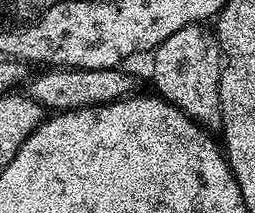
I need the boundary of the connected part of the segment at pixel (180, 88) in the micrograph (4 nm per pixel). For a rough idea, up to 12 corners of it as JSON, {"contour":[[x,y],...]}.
{"contour":[[214,32],[153,51],[154,92],[204,129],[223,123]]}

